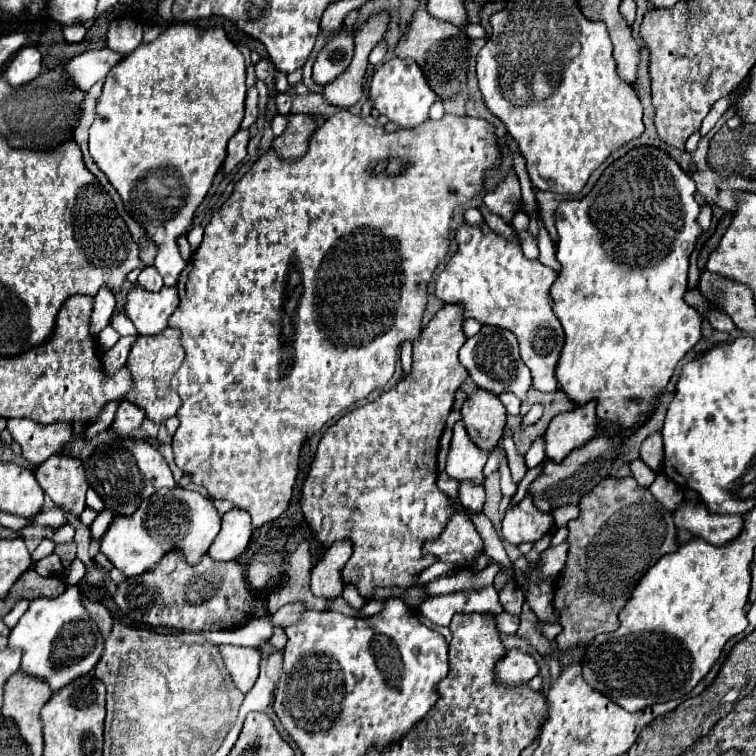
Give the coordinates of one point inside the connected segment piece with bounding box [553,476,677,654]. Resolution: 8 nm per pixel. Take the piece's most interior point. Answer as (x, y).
(622, 530)

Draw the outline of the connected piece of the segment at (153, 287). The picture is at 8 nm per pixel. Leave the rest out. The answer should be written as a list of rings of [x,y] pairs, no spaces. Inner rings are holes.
[[[145,266],[137,278],[137,284],[149,292],[157,292],[163,288],[163,280],[161,276],[157,274],[157,270],[153,266]]]

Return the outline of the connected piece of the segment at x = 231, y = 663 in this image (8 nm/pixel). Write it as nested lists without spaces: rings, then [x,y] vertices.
[[[221,644],[219,652],[221,652],[223,664],[225,664],[233,684],[241,692],[249,692],[259,676],[259,652],[257,652],[257,648]]]

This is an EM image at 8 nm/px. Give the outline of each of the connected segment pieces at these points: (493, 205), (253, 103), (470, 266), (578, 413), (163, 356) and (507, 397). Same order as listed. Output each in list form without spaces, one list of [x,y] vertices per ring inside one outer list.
[[[513,172],[505,178],[505,182],[501,182],[497,186],[495,192],[487,194],[483,198],[483,204],[487,206],[489,212],[501,216],[505,222],[511,220],[513,212],[519,208],[519,200],[521,200],[521,190],[519,190],[519,180],[517,176],[513,176]]]
[[[251,88],[251,90],[247,92],[245,118],[243,118],[243,122],[241,122],[241,128],[243,128],[243,130],[245,130],[245,128],[249,128],[249,126],[255,122],[255,118],[257,118],[257,90],[255,90],[255,88]]]
[[[463,224],[457,230],[457,242],[457,252],[437,278],[437,298],[445,304],[461,302],[465,318],[477,318],[481,324],[511,330],[519,340],[521,358],[533,374],[533,388],[539,392],[555,392],[559,388],[555,366],[565,342],[561,322],[553,312],[553,300],[549,296],[549,288],[557,278],[555,272],[539,260],[527,260],[517,242],[507,242],[497,236],[487,224],[481,228]]]
[[[591,400],[571,412],[561,412],[551,420],[545,432],[545,454],[549,460],[561,462],[571,450],[583,446],[599,432],[595,406],[597,402]]]
[[[165,328],[161,334],[155,336],[139,336],[127,358],[127,368],[133,376],[133,390],[125,396],[125,400],[145,410],[145,416],[155,424],[163,424],[167,418],[175,416],[177,406],[181,406],[179,394],[171,388],[171,378],[183,362],[183,348],[179,344],[179,336],[181,332],[175,328]]]
[[[503,392],[503,394],[499,394],[499,398],[501,398],[501,402],[503,402],[503,406],[507,408],[507,414],[513,414],[513,416],[517,416],[519,414],[519,398],[515,396],[515,394],[509,394],[509,392]]]

